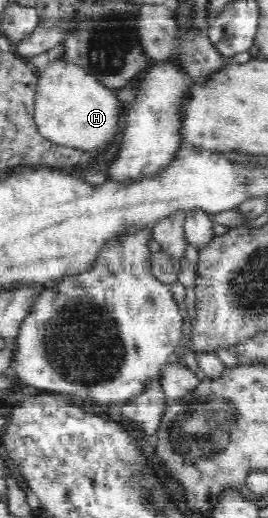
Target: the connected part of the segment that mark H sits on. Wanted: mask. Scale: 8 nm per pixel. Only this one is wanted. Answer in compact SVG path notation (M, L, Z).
M57 59L51 67L39 73L39 87L35 84L34 120L38 132L49 141L57 145L64 145L70 149L80 149L83 152L113 150L113 143L118 141L118 131L121 125L122 103L117 99L113 89L105 87L99 80L90 75L79 64L69 59Z

